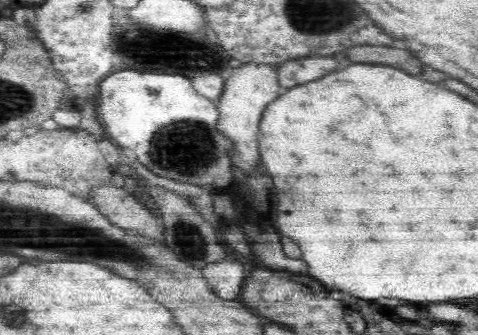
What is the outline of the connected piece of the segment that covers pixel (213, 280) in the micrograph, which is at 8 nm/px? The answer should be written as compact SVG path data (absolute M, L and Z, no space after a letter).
M216 260L200 268L210 288L222 299L236 299L240 294L240 284L245 279L241 263Z

